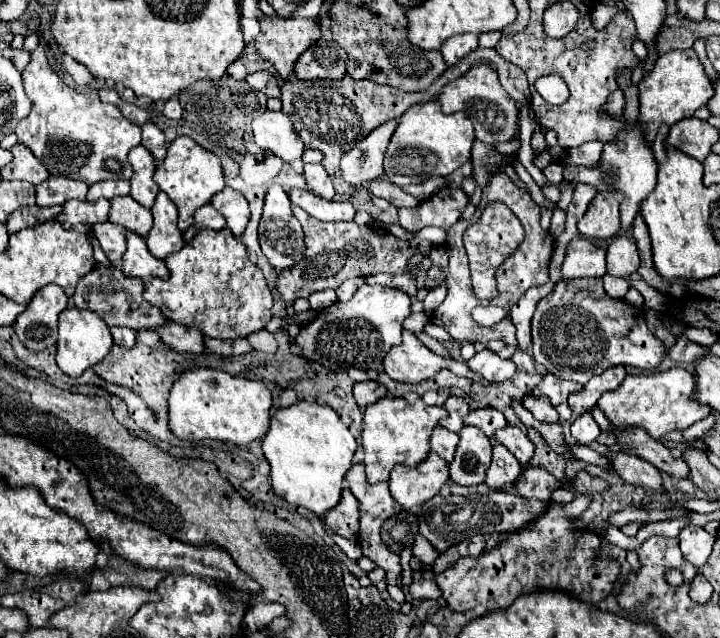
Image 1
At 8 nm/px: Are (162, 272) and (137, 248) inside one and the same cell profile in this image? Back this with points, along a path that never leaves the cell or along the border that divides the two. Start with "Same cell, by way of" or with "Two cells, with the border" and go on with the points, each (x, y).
Same cell, by way of (161, 265), (155, 263)

